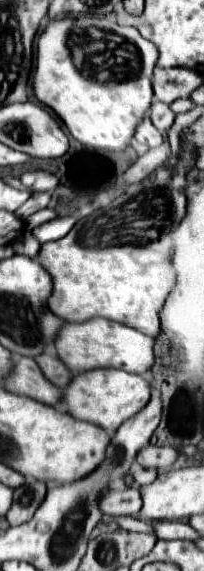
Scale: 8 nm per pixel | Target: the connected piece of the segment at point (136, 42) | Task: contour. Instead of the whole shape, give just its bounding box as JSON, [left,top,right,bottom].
[35,16,157,150]

